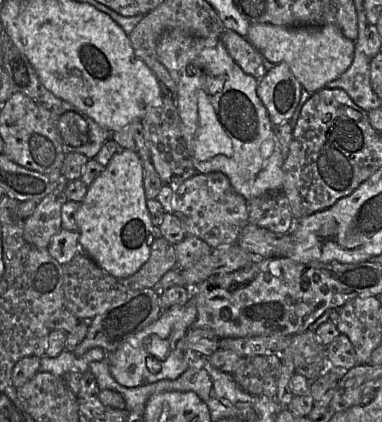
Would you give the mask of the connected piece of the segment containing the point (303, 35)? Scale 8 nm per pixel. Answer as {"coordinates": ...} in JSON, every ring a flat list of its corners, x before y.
{"coordinates":[[256,23,250,25,246,38,267,61,287,63,302,87,310,93,326,88,329,82,343,74,351,65,355,52,355,41,345,37,335,25,284,27]]}

